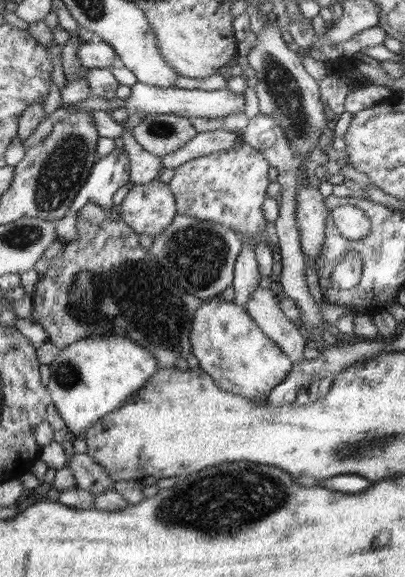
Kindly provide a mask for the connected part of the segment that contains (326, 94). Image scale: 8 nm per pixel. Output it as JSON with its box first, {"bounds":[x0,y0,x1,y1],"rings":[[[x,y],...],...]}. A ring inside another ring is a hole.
{"bounds":[318,57,372,114],"rings":[[[352,57],[339,58],[332,61],[336,76],[327,76],[318,80],[321,102],[332,113],[342,114],[345,111],[345,97],[354,88],[361,88],[372,84],[367,76],[356,70]]]}

